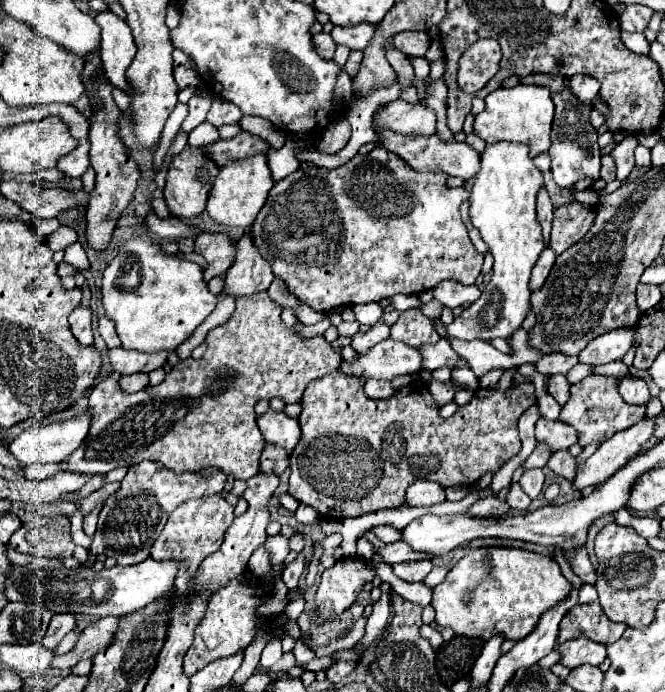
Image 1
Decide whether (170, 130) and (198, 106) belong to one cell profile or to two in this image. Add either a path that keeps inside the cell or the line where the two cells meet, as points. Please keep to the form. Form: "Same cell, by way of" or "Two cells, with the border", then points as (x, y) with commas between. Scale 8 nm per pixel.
Two cells, with the border (181, 131), (182, 122), (184, 122), (186, 116), (188, 116), (187, 104)

